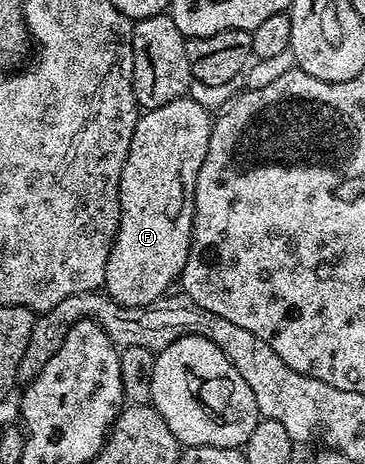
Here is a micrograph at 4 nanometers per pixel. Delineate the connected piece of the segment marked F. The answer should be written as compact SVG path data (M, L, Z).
M189 96L139 117L124 172L120 172L118 235L108 256L104 283L105 293L121 306L152 304L181 279L192 240L196 176L208 152L211 125L211 111Z

